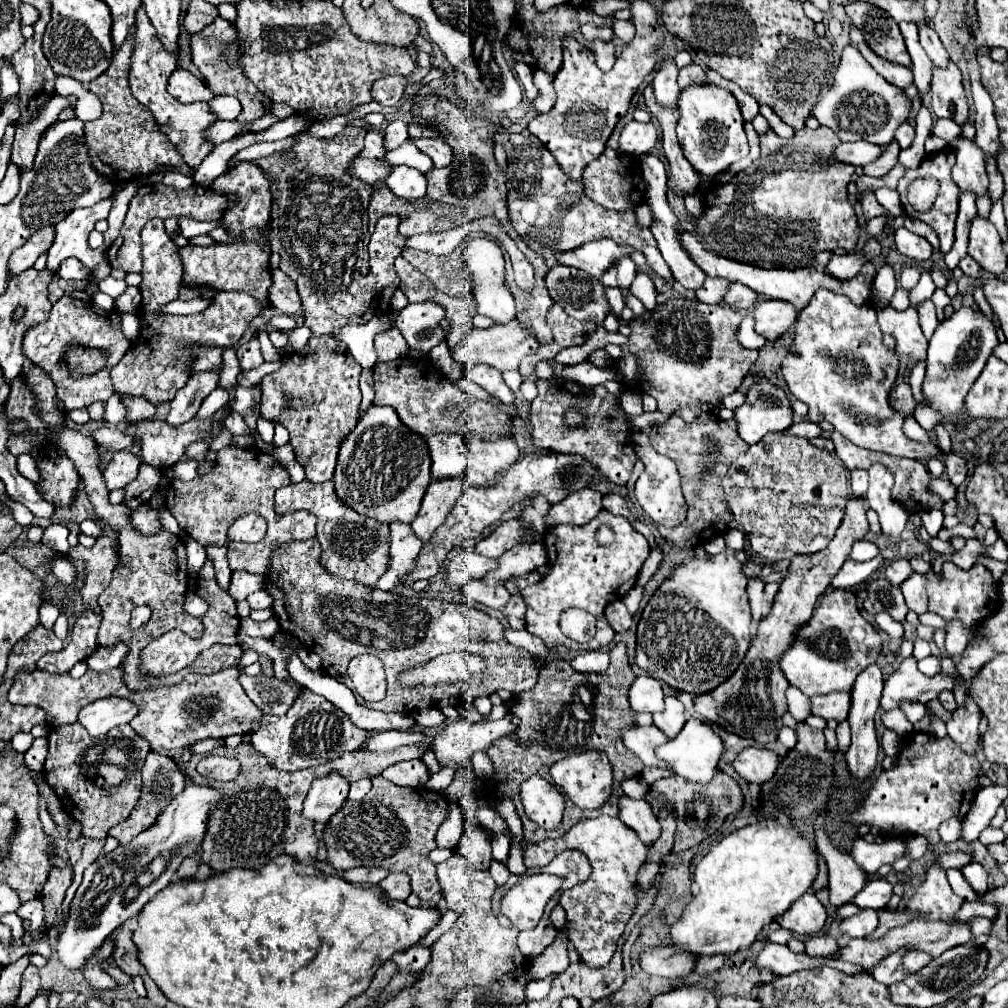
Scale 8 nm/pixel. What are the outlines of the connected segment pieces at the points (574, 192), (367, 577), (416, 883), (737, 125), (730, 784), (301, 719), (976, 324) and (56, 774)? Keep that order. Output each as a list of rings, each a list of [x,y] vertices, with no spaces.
[[[528,130],[520,134],[496,134],[496,144],[504,144],[508,154],[508,172],[506,172],[506,188],[508,188],[508,216],[514,226],[514,230],[546,260],[554,260],[554,256],[562,252],[570,252],[590,240],[602,240],[610,238],[618,244],[634,246],[636,250],[644,252],[650,268],[672,280],[672,272],[662,260],[662,254],[656,246],[656,240],[650,232],[650,228],[642,228],[636,222],[636,206],[630,204],[628,212],[610,212],[602,208],[600,204],[594,204],[586,196],[586,190],[582,188],[582,180],[570,180],[562,168],[558,168],[558,162],[548,152],[546,146],[538,146],[540,140],[530,134]]]
[[[310,480],[292,482],[290,486],[284,486],[274,496],[276,512],[278,514],[290,514],[296,510],[308,510],[318,518],[316,530],[318,530],[318,542],[322,544],[322,556],[320,564],[330,572],[332,576],[350,578],[356,582],[362,582],[366,586],[374,586],[378,578],[386,572],[388,566],[388,526],[378,524],[372,518],[360,516],[354,510],[348,510],[334,492],[334,482],[322,482],[314,484]]]
[[[382,776],[372,778],[372,788],[362,800],[348,800],[324,826],[322,840],[328,850],[330,866],[342,874],[356,866],[380,866],[390,872],[406,872],[412,878],[412,892],[422,900],[432,900],[440,894],[440,884],[436,878],[436,864],[428,860],[428,852],[436,848],[434,836],[438,826],[448,816],[448,800],[444,794],[432,792],[428,788],[402,788],[388,782]]]
[[[704,84],[702,88],[684,88],[678,100],[678,112],[678,140],[684,156],[698,174],[716,176],[748,154],[744,118],[736,98],[728,90],[712,84]]]
[[[720,770],[708,784],[692,784],[680,776],[668,776],[650,784],[646,802],[658,804],[662,810],[666,808],[676,818],[678,830],[674,836],[672,852],[684,852],[692,846],[698,846],[706,836],[714,834],[722,826],[726,816],[738,812],[738,808],[742,806],[742,790],[734,778],[730,778]]]
[[[304,690],[284,716],[262,716],[262,728],[252,734],[252,744],[272,766],[284,772],[326,764],[344,752],[364,750],[372,732],[358,728],[344,712],[338,712],[324,696]]]
[[[960,308],[950,318],[946,318],[930,338],[928,346],[928,370],[922,384],[922,394],[928,404],[916,404],[914,418],[928,432],[936,428],[936,424],[948,424],[960,420],[964,414],[964,400],[974,380],[980,376],[986,360],[992,354],[992,348],[998,344],[994,324],[974,312],[972,308]]]
[[[80,722],[52,728],[48,742],[50,750],[44,764],[46,782],[54,788],[66,812],[82,824],[82,836],[104,840],[112,826],[128,818],[140,798],[140,770],[150,752],[148,742],[138,738],[128,724],[112,728],[106,736],[88,738]]]

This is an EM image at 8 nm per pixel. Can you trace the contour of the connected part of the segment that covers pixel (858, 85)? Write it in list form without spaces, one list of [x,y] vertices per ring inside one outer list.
[[[846,46],[840,64],[834,74],[832,88],[822,94],[822,98],[812,108],[812,116],[822,124],[832,128],[842,142],[866,140],[872,144],[888,144],[894,140],[894,130],[906,122],[910,112],[910,100],[906,94],[888,84],[854,46]]]

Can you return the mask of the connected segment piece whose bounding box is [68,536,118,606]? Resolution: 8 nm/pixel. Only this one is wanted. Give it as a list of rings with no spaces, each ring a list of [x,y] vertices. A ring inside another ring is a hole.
[[[98,538],[92,548],[84,548],[82,544],[70,546],[68,556],[74,560],[86,562],[86,582],[82,586],[84,602],[96,606],[100,592],[110,584],[112,568],[118,562],[118,542],[114,538]]]

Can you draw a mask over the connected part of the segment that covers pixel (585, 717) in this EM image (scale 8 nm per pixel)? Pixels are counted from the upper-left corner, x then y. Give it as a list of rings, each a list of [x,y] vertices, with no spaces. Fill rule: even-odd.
[[[618,642],[610,652],[610,666],[606,668],[606,672],[582,674],[582,672],[576,672],[568,662],[552,660],[540,670],[538,684],[530,692],[520,692],[518,696],[514,696],[514,698],[518,698],[518,702],[512,706],[510,712],[520,718],[516,736],[526,746],[520,746],[518,742],[506,738],[506,740],[496,740],[488,748],[488,756],[494,764],[494,774],[488,780],[488,786],[492,788],[496,802],[502,802],[504,798],[510,798],[514,802],[516,812],[524,824],[526,840],[534,842],[534,840],[556,838],[556,836],[562,836],[562,832],[566,832],[578,820],[596,818],[600,814],[610,814],[610,816],[618,814],[618,798],[622,796],[620,782],[626,778],[638,776],[644,768],[644,764],[638,760],[638,756],[634,756],[628,748],[624,748],[624,744],[620,740],[620,730],[632,722],[628,690],[630,690],[630,684],[634,682],[634,678],[636,676],[630,666],[626,642]],[[586,750],[606,752],[606,756],[612,764],[612,770],[614,770],[612,796],[598,810],[582,810],[574,804],[568,804],[568,810],[564,810],[562,828],[556,832],[544,832],[540,826],[530,822],[528,816],[524,814],[524,806],[518,796],[520,784],[526,780],[526,776],[534,776],[534,774],[540,774],[542,778],[552,782],[550,772],[548,772],[552,762],[572,756],[576,752],[582,754]]]

